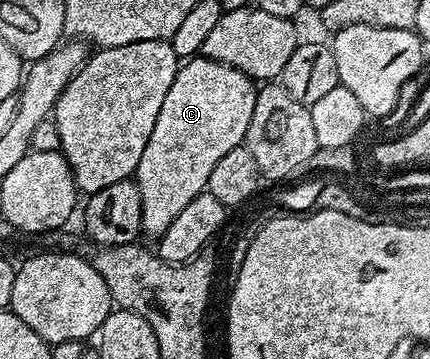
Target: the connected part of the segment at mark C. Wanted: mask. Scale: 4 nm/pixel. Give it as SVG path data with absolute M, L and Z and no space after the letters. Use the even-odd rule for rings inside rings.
M198 55L196 58L186 59L178 67L175 74L175 82L171 82L171 90L167 90L167 98L163 98L163 106L159 109L159 118L155 118L155 130L151 130L151 138L147 138L147 146L139 158L139 166L135 173L135 179L139 186L139 198L143 198L143 222L141 223L141 231L146 237L149 235L153 236L152 238L160 238L167 230L167 226L171 226L171 222L175 222L175 217L187 207L187 202L191 202L191 198L195 198L199 193L208 189L211 170L215 170L215 166L219 163L219 158L223 158L223 154L228 154L231 150L244 145L247 126L251 126L251 113L255 111L257 90L258 85L250 76L243 74L239 70L235 70L231 66L227 66L223 62L209 60L206 56Z

